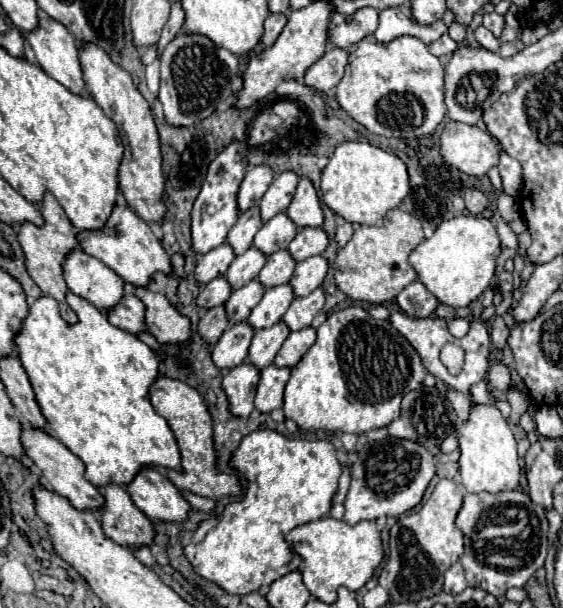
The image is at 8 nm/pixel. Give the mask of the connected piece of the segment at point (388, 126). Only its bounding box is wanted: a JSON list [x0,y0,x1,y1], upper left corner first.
[337,34,447,138]

